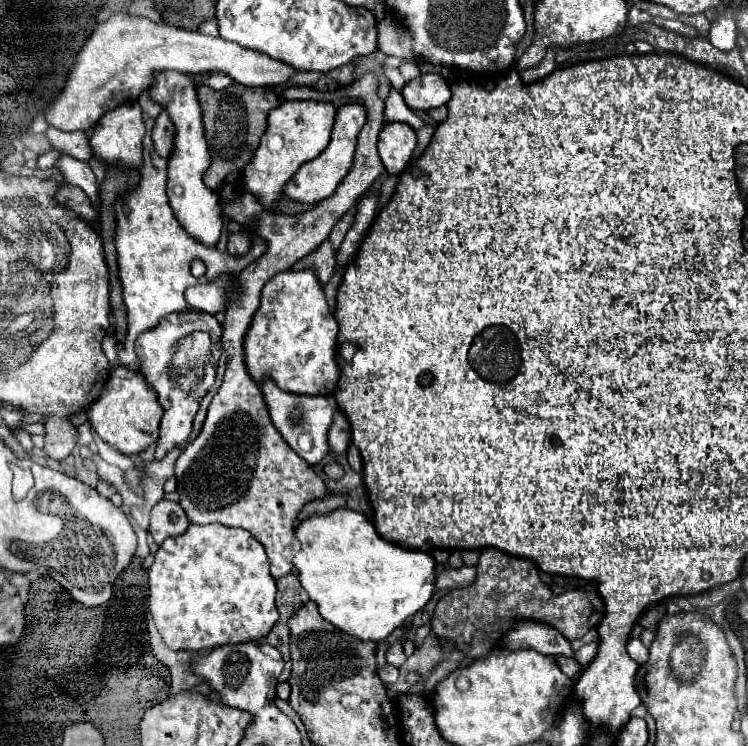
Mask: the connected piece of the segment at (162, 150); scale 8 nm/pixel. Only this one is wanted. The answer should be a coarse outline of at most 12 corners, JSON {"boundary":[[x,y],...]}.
{"boundary":[[167,111],[157,117],[153,143],[159,157],[169,157],[175,125]]}

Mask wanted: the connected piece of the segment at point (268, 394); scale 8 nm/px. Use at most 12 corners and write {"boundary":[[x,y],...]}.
{"boundary":[[261,383],[269,415],[309,465],[329,445],[333,397],[285,395]]}

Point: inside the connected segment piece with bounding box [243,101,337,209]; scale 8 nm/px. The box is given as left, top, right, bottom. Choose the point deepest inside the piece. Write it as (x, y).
(298, 131)

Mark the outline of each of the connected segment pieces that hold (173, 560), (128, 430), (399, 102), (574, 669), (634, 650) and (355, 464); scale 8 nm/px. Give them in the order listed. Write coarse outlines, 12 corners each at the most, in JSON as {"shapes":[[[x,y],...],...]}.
{"shapes":[[[189,525],[149,569],[167,647],[259,641],[277,623],[261,543]],[[119,365],[89,423],[137,455],[157,441],[163,407],[139,369]],[[391,89],[385,101],[385,125],[409,123],[415,131],[425,125],[405,105],[401,93]],[[555,656],[556,663],[568,677],[582,671],[574,658]],[[629,639],[627,651],[639,665],[649,659],[641,639]],[[350,445],[347,460],[351,468],[360,473],[362,458],[358,449]]]}

